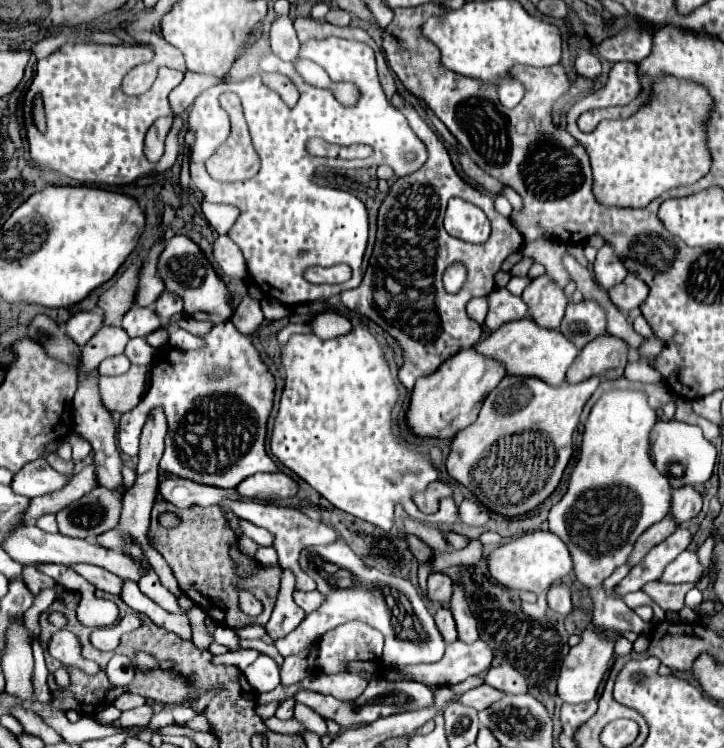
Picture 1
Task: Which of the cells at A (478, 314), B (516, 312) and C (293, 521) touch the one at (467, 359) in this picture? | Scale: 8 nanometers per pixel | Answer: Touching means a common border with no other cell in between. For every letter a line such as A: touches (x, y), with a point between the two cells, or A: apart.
A: apart
B: apart
C: apart

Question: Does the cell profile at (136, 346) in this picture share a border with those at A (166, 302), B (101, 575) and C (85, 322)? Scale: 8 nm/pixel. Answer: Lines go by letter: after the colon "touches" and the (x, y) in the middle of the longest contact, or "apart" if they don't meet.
A: apart
B: apart
C: apart

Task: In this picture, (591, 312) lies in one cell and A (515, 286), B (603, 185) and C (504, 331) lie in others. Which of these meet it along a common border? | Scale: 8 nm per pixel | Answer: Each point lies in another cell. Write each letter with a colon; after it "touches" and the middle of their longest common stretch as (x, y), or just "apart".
A: apart
B: apart
C: touches (568, 339)

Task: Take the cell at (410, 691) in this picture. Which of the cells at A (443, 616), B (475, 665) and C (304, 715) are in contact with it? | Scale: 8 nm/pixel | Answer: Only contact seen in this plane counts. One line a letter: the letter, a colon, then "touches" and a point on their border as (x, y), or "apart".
A: apart
B: touches (419, 681)
C: touches (311, 709)

